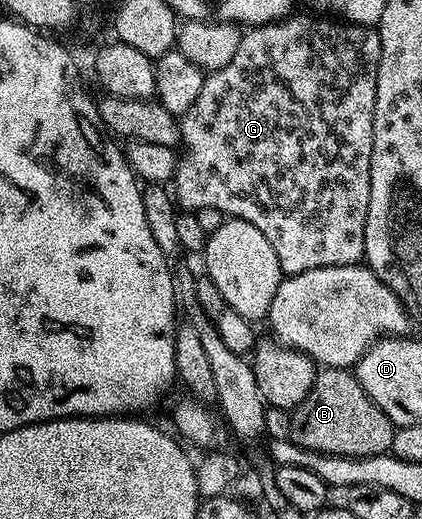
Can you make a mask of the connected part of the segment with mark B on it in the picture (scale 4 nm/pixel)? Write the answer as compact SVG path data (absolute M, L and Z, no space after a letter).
M320 369L315 375L309 396L305 396L305 400L301 400L301 404L291 411L291 441L301 448L315 450L319 454L349 456L350 458L386 454L390 451L396 429L395 423L389 420L389 416L385 416L385 412L381 412L381 408L367 395L365 388L361 388L361 384L355 379L350 369Z

